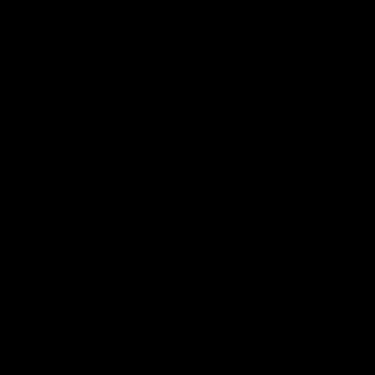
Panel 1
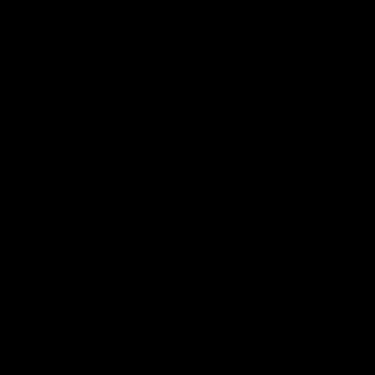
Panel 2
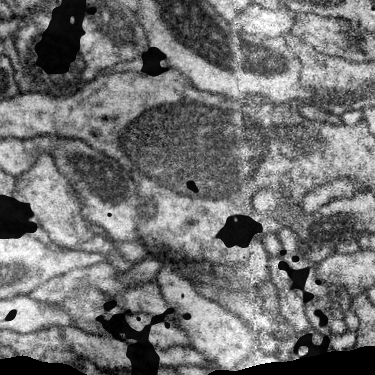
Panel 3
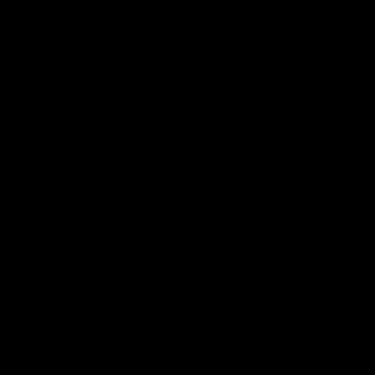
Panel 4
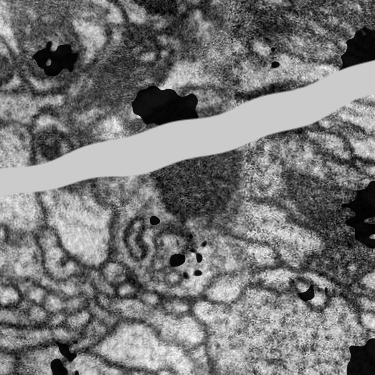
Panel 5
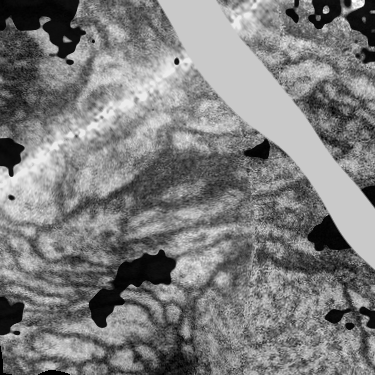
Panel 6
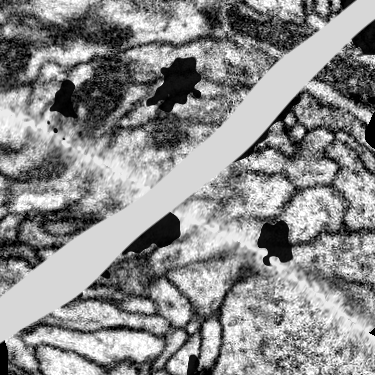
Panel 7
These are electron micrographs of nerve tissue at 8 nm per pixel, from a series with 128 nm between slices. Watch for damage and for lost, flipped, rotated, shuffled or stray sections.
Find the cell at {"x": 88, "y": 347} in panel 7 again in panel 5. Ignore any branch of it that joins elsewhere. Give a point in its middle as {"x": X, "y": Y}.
{"x": 136, "y": 346}

